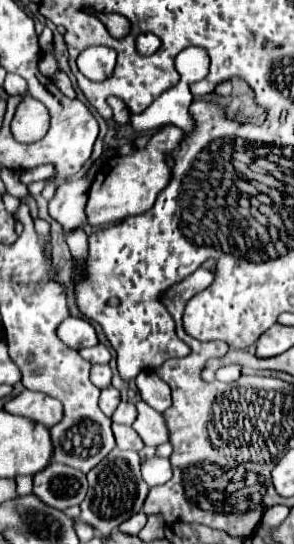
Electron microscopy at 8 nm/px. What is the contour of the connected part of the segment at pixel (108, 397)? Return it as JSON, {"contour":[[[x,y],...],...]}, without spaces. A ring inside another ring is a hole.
{"contour":[[[105,387],[101,389],[101,397],[99,397],[99,407],[101,411],[109,417],[115,409],[117,409],[117,403],[119,403],[119,391],[115,387]]]}

